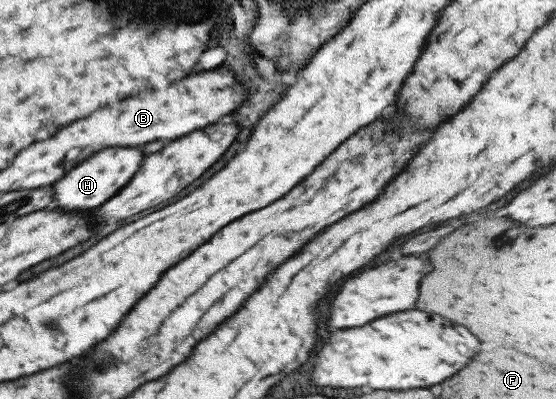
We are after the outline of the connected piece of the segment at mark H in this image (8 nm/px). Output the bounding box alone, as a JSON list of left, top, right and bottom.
[52,147,142,213]

